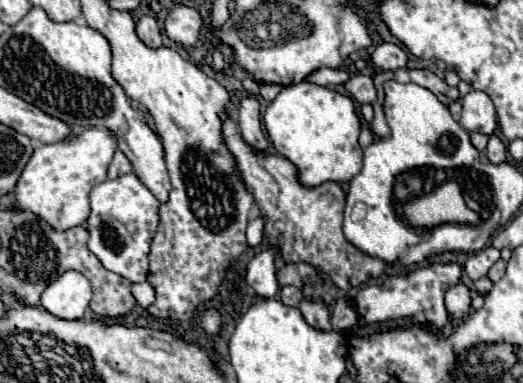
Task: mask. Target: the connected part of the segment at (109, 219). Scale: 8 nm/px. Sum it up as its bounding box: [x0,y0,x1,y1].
[86,173,160,283]

